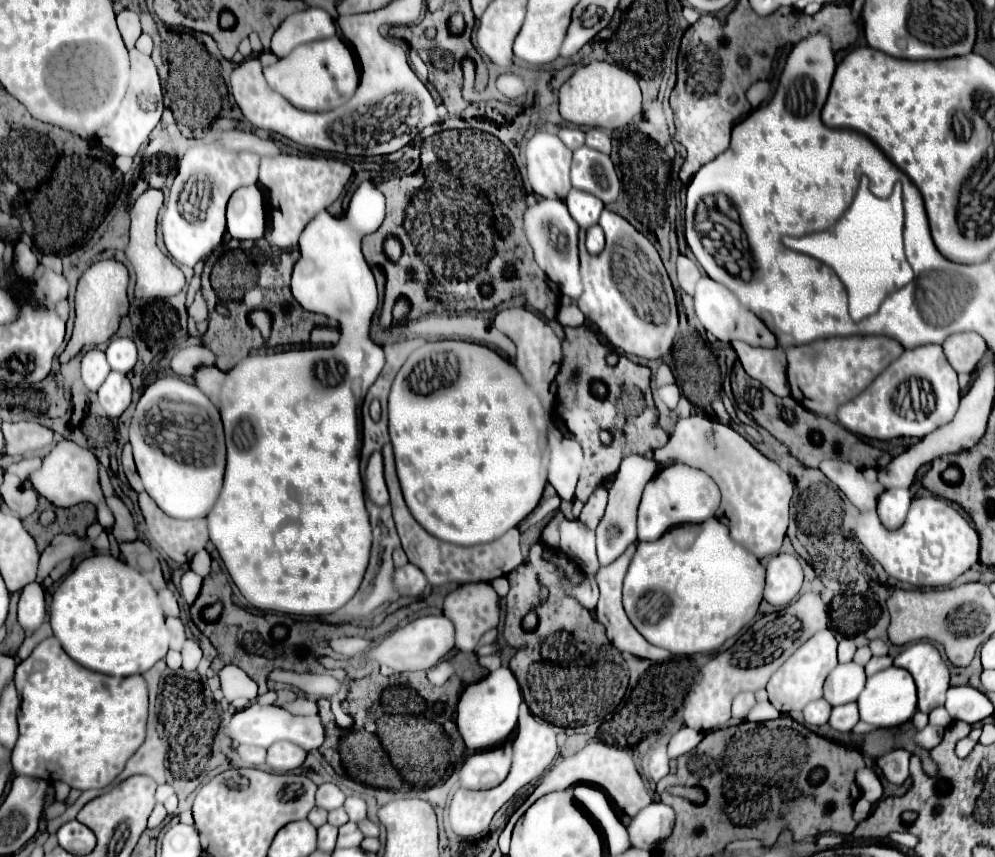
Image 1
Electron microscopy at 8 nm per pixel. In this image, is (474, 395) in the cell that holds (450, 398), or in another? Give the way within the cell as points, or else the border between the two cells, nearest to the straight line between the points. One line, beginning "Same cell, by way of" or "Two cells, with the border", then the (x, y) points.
Same cell, by way of (450, 397)

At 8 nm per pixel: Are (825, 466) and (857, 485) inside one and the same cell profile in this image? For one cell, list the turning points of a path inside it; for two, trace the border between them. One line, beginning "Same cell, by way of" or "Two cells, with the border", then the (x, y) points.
Same cell, by way of (841, 479)

